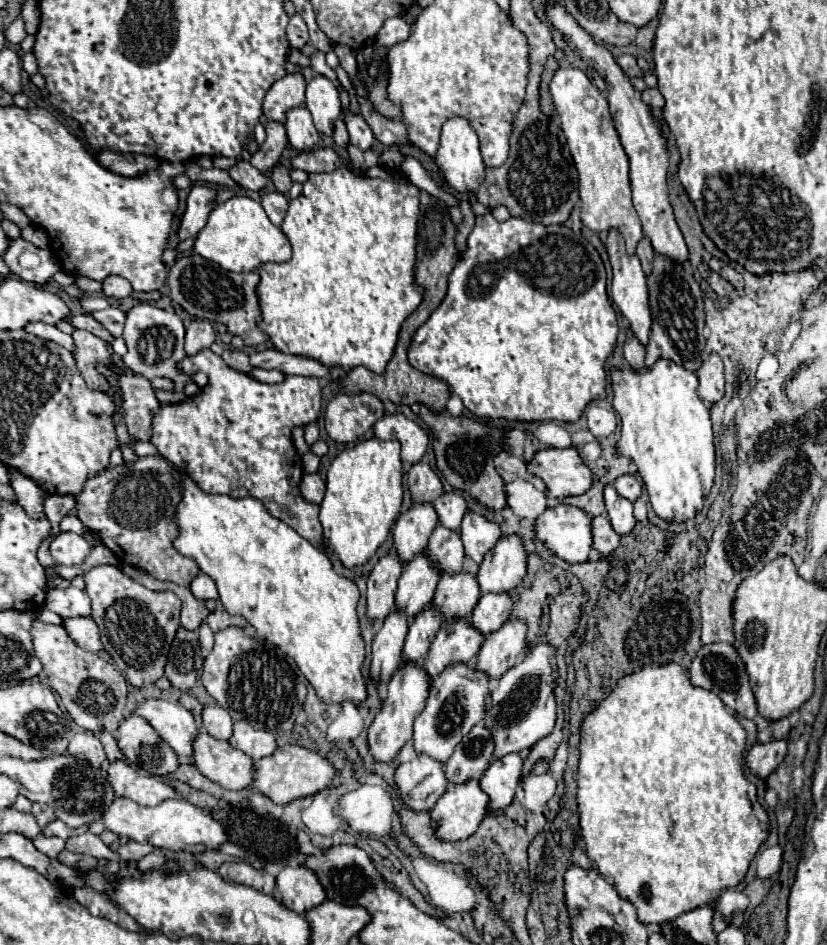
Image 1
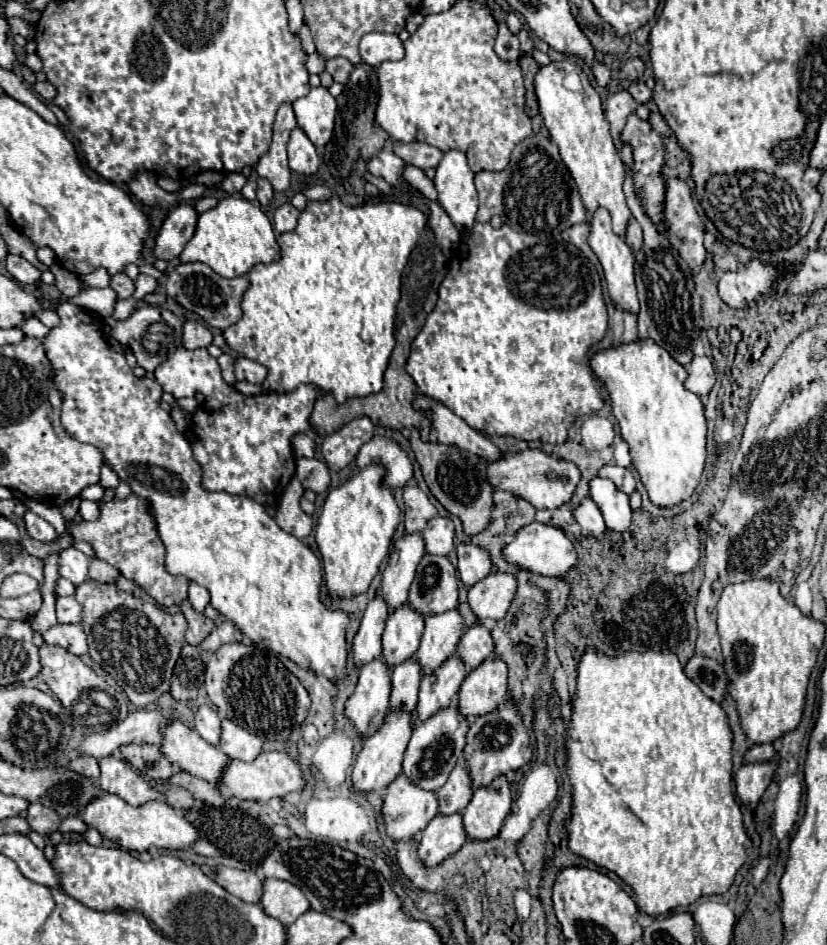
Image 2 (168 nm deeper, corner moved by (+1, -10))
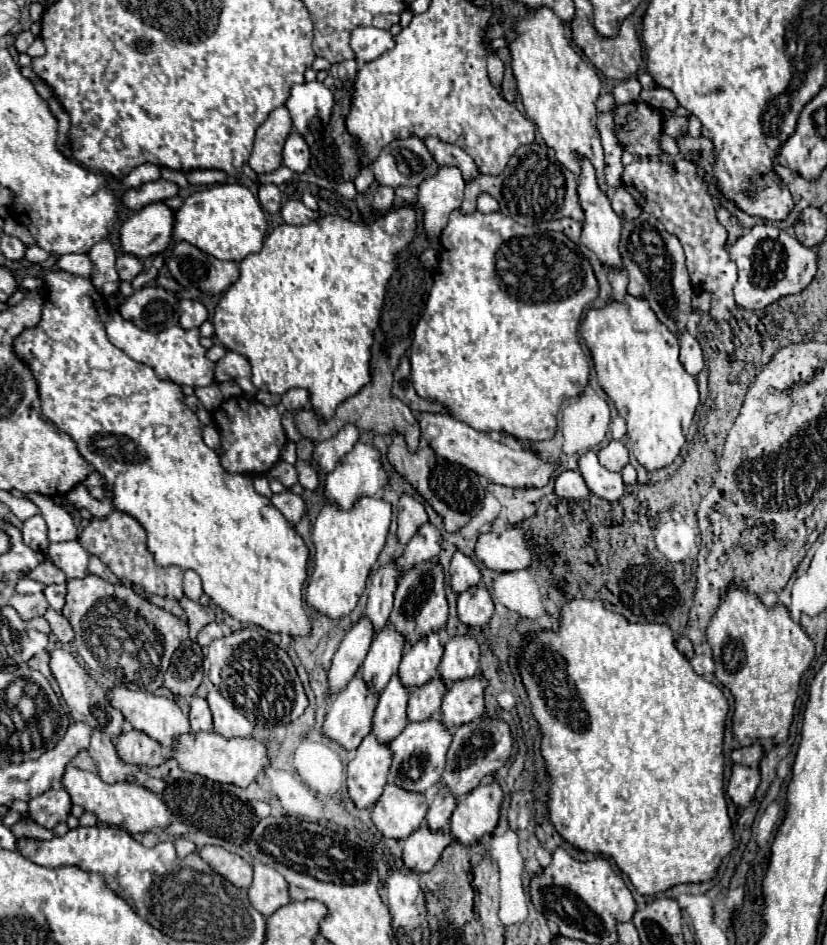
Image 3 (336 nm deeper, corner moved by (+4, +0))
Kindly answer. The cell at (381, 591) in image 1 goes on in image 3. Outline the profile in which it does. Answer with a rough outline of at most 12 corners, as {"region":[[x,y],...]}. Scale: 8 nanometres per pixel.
{"region":[[367,616],[347,632],[329,672],[337,694],[363,664],[373,640]]}

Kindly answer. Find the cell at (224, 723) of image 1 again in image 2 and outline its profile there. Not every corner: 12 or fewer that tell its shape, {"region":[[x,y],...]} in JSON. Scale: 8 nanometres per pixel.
{"region":[[210,706],[196,712],[196,732],[210,744],[220,740],[220,716]]}

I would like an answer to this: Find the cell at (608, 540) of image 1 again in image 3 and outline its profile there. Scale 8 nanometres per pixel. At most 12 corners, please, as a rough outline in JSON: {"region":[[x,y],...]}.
{"region":[[579,472],[555,478],[555,494],[579,502],[591,492]]}

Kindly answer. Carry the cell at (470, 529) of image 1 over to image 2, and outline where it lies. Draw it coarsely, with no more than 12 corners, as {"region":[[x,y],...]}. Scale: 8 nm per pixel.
{"region":[[460,544],[458,576],[474,586],[492,572],[488,552]]}

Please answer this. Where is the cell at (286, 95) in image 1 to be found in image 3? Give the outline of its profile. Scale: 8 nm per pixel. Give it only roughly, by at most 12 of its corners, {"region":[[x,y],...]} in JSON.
{"region":[[275,108],[255,134],[249,166],[257,174],[283,164],[283,144],[293,122]]}

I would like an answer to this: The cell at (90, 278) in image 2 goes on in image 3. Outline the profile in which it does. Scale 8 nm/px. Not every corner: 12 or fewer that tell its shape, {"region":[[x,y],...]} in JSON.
{"region":[[45,272],[15,350],[159,566],[309,636],[309,548]]}

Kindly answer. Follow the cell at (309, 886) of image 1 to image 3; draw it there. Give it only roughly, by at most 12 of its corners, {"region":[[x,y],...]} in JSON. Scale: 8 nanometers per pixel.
{"region":[[255,864],[249,900],[269,918],[291,902],[289,884],[277,870]]}

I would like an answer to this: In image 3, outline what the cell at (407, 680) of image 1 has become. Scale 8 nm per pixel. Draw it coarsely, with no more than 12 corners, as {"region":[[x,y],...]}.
{"region":[[371,732],[347,764],[357,808],[387,784],[393,752]]}

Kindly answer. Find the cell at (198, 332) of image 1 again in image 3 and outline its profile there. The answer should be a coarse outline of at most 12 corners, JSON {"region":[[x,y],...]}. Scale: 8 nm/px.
{"region":[[195,300],[181,302],[179,324],[183,330],[199,328],[207,308]]}

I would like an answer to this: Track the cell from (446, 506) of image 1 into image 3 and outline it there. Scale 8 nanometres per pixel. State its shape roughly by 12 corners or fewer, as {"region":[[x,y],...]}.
{"region":[[427,522],[409,540],[397,566],[405,572],[441,552],[441,534]]}

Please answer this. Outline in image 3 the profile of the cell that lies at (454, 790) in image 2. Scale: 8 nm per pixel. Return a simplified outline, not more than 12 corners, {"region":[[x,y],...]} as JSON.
{"region":[[439,784],[427,812],[431,830],[447,828],[457,800]]}

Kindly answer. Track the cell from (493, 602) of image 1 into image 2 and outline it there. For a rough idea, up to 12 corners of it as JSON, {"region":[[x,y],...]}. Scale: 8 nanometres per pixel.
{"region":[[482,622],[462,634],[456,652],[468,670],[494,656]]}

